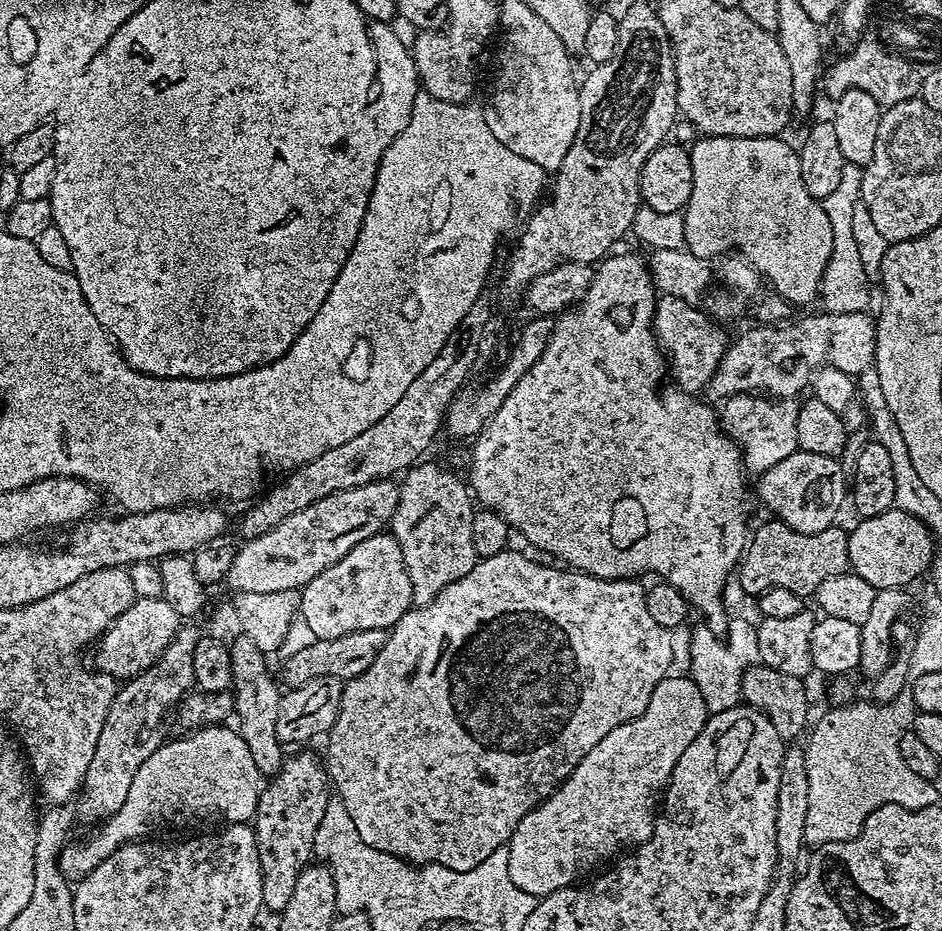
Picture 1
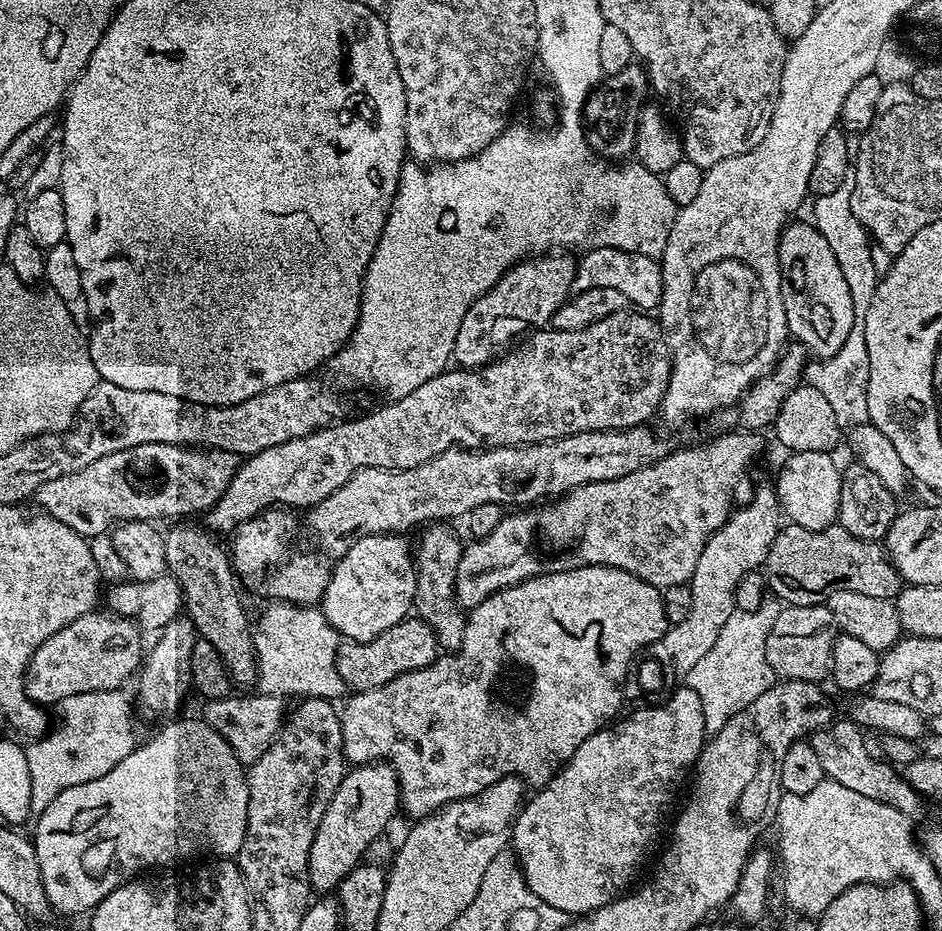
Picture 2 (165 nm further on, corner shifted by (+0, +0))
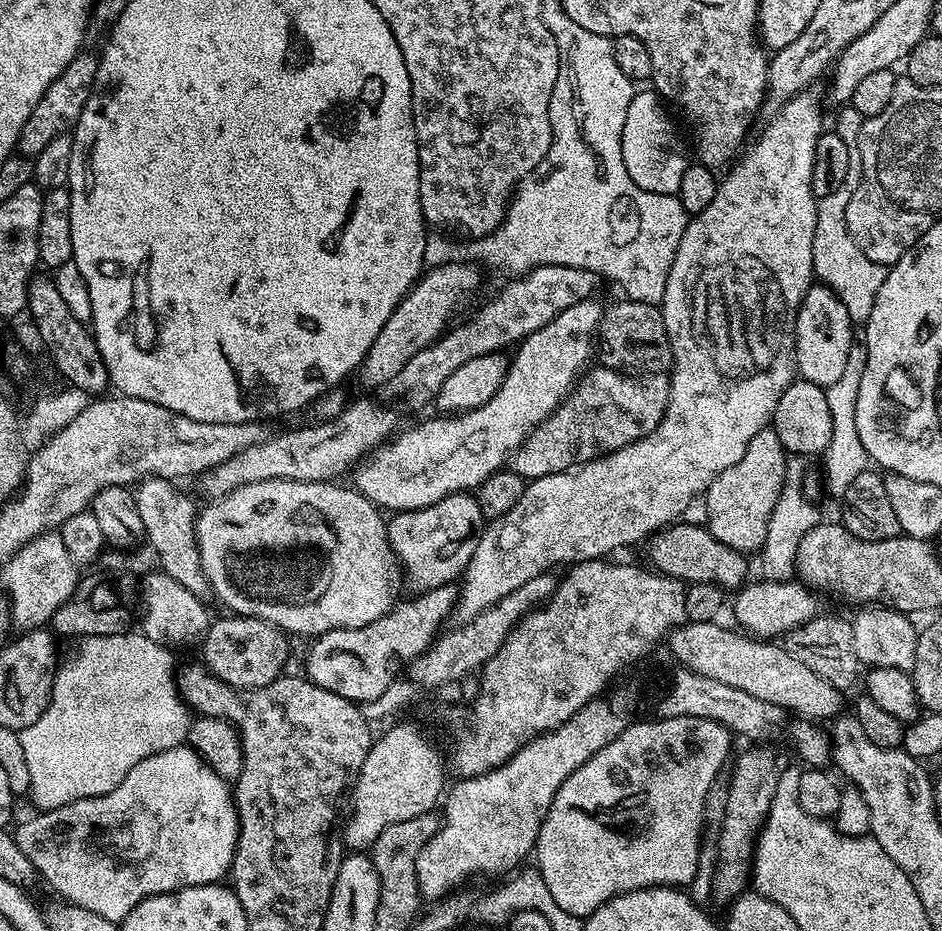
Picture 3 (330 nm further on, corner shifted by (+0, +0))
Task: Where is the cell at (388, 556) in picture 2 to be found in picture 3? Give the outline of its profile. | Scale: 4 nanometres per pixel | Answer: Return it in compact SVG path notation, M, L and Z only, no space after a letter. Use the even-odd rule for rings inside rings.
M471 491L455 492L425 508L395 513L391 519L387 521L388 541L393 554L400 561L400 567L407 583L409 580L416 590L437 588L443 584L459 581L464 575L470 558L474 558L474 550L486 527L482 510L478 510L478 502Z

